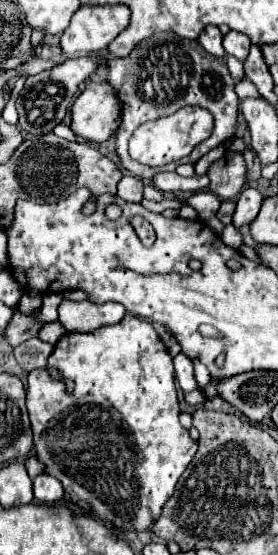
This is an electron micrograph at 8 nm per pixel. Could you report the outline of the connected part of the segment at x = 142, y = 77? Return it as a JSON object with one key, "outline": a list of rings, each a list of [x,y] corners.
{"outline":[[[157,33],[149,39],[143,39],[127,57],[111,57],[107,61],[109,73],[105,81],[117,91],[121,101],[121,123],[115,133],[117,137],[117,155],[121,159],[123,169],[131,171],[135,177],[151,181],[159,169],[145,167],[133,161],[127,153],[127,141],[133,131],[147,121],[173,115],[179,107],[199,105],[213,113],[215,131],[213,135],[199,147],[193,149],[191,157],[185,157],[183,163],[197,163],[205,153],[215,149],[217,145],[229,141],[237,131],[237,115],[239,115],[239,97],[235,93],[235,81],[227,71],[225,59],[209,55],[197,41],[181,39],[173,33]]]}

